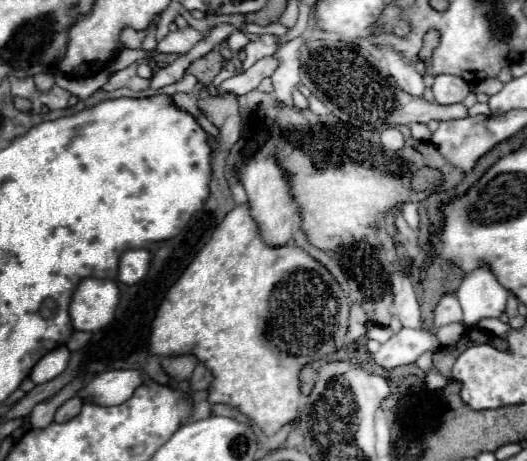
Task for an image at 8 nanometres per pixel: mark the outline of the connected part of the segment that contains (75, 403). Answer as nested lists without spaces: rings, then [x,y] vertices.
[[[71,398],[71,400],[67,400],[63,406],[59,406],[59,410],[55,412],[55,422],[57,424],[63,424],[63,422],[69,422],[69,420],[73,420],[79,412],[81,412],[81,406],[83,406],[83,402],[81,402],[81,398]]]

